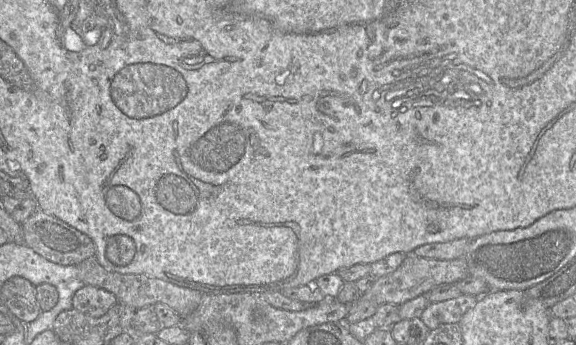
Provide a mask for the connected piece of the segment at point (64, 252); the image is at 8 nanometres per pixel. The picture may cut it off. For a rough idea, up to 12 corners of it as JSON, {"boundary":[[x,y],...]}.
{"boundary":[[39,209],[23,242],[53,263],[95,255],[89,236]]}

